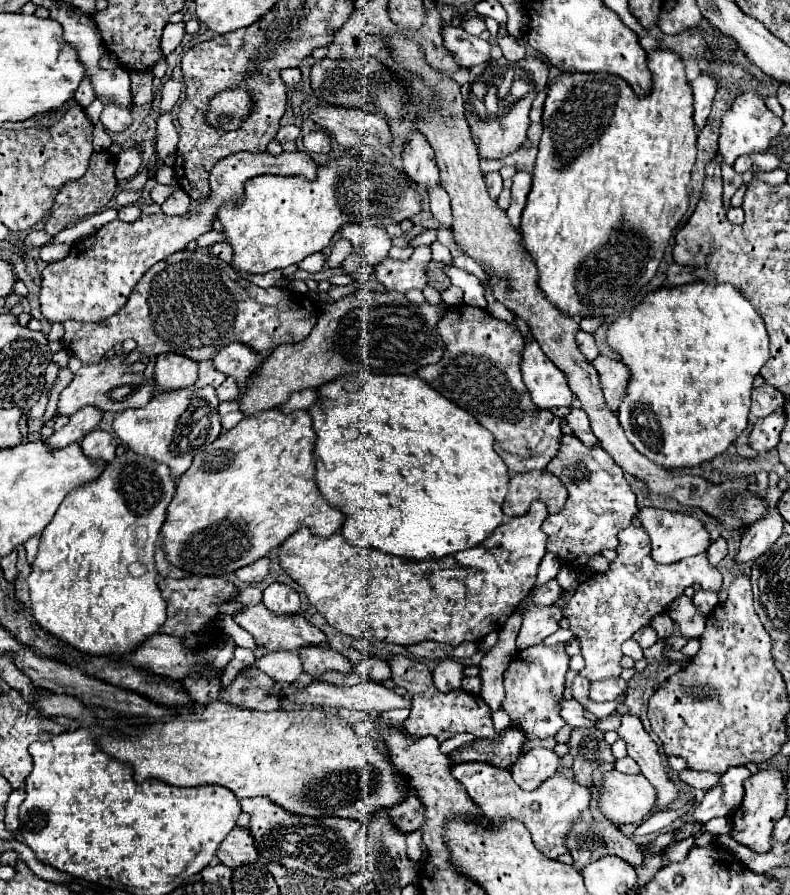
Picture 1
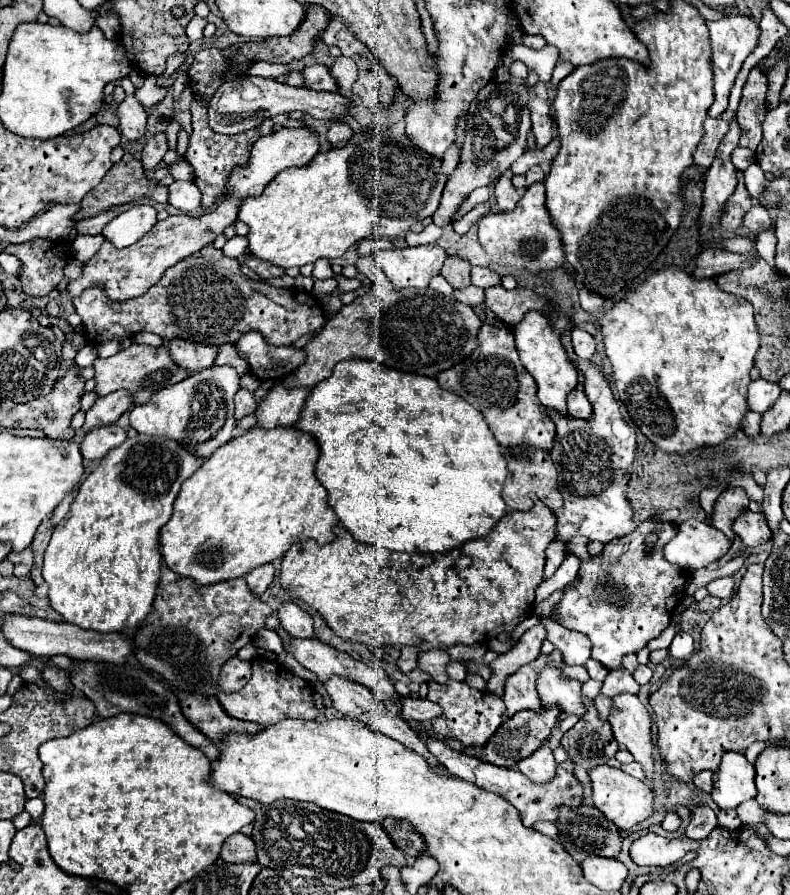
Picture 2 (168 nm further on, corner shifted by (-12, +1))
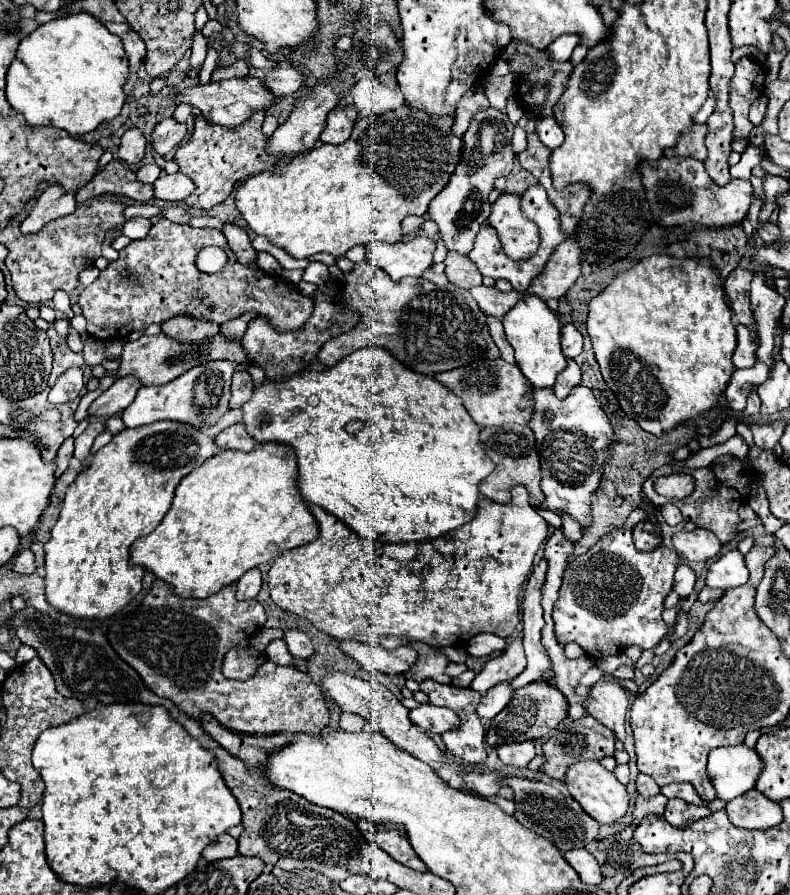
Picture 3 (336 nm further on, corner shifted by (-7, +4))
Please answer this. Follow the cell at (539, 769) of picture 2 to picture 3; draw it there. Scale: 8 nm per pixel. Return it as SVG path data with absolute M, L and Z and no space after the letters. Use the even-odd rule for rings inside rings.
M533 742L503 744L503 746L497 746L497 754L505 764L515 766L515 768L525 768L529 764L529 760L533 760L537 756Z

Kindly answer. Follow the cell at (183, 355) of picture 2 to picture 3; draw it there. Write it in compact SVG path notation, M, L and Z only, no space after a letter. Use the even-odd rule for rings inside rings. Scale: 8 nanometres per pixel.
M177 316L173 320L167 320L165 324L161 324L161 328L169 338L181 342L201 342L219 334L217 324L205 324L203 320L193 320L189 316Z

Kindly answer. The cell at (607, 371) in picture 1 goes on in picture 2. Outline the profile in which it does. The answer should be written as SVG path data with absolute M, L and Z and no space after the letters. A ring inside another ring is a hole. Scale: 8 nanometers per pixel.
M594 365L584 369L584 377L584 393L594 407L594 415L590 415L590 419L574 419L548 409L548 415L556 425L550 457L558 467L558 489L564 499L564 507L554 509L552 513L558 519L556 535L560 541L582 535L588 537L588 541L608 543L636 529L632 507L626 499L636 449L636 431L626 425L606 377Z

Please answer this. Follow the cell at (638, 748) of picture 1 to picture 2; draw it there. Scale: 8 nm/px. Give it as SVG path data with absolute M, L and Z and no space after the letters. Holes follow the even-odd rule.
M618 693L612 697L612 709L608 717L614 739L632 753L652 781L652 737L650 737L650 713L636 695Z

